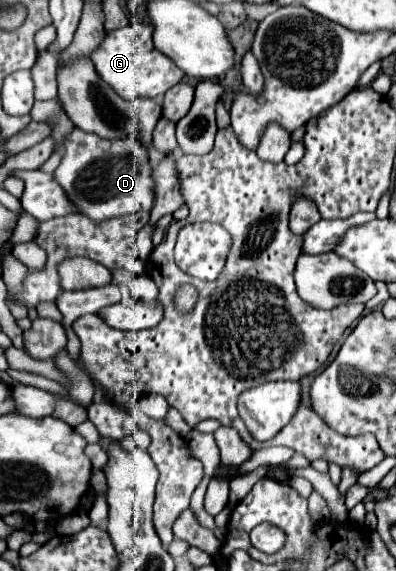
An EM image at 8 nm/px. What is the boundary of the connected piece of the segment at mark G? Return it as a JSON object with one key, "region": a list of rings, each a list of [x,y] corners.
{"region":[[[134,23],[128,27],[116,29],[108,33],[100,49],[96,49],[96,53],[90,55],[98,75],[108,85],[112,85],[116,93],[120,93],[126,99],[138,99],[138,97],[154,99],[158,95],[164,95],[168,89],[172,89],[184,79],[182,69],[178,69],[178,65],[170,57],[166,57],[154,47],[152,33],[154,29],[148,23]]]}

